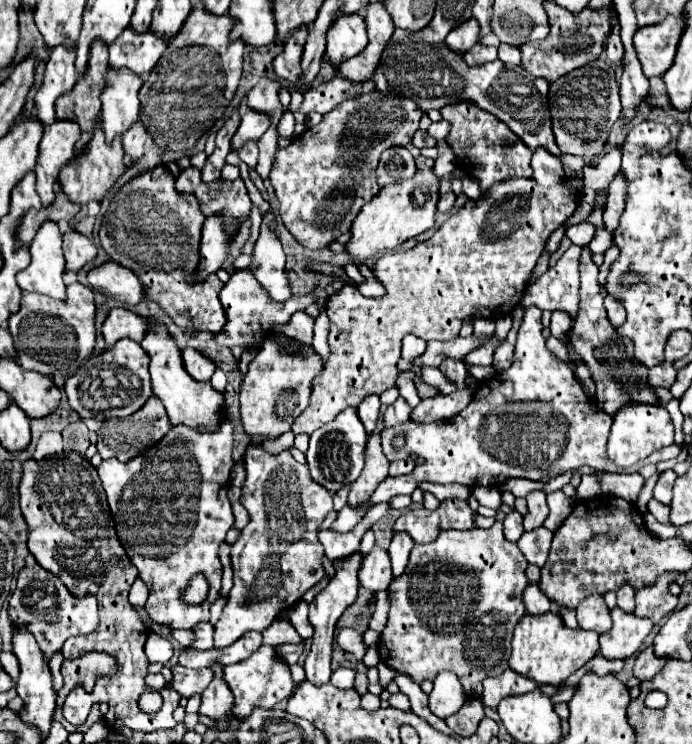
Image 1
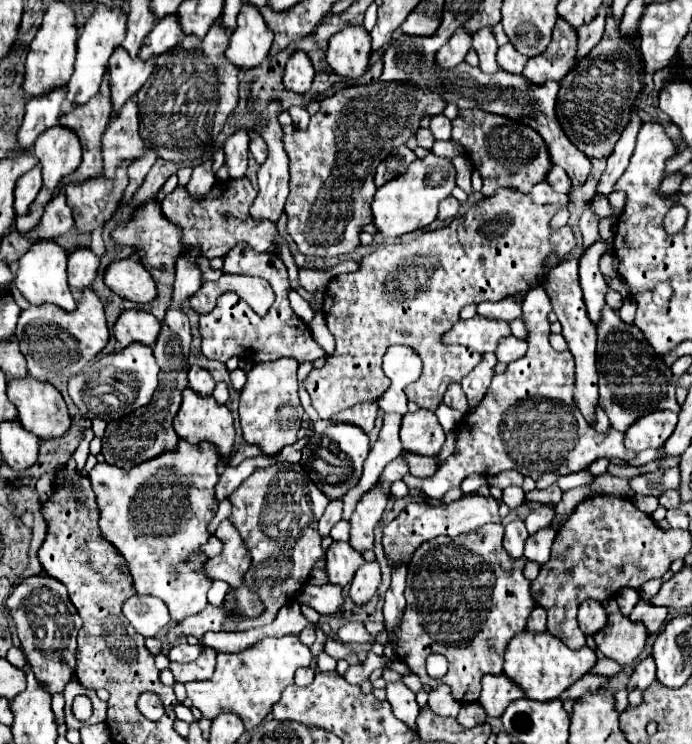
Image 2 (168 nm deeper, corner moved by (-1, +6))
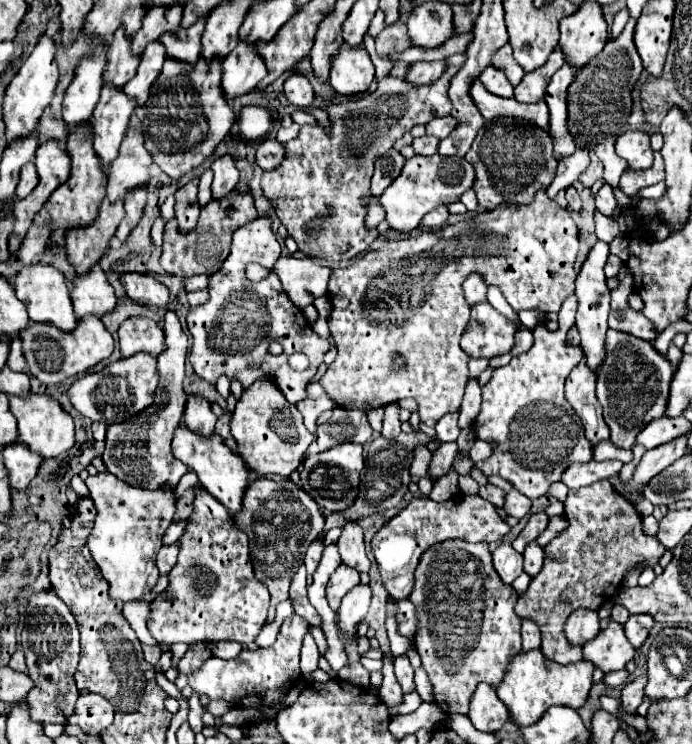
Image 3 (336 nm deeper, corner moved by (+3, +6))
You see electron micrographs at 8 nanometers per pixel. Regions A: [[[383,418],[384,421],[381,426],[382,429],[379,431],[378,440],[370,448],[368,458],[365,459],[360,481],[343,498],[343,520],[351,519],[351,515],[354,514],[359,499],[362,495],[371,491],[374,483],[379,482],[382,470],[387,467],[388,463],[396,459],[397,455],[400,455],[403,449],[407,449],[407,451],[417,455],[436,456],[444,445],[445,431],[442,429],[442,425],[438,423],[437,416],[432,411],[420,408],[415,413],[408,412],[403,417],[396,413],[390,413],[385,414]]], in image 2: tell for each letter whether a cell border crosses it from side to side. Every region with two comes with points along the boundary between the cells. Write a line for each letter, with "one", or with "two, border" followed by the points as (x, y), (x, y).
A: two, border (403, 417), (400, 421), (398, 432), (403, 448)

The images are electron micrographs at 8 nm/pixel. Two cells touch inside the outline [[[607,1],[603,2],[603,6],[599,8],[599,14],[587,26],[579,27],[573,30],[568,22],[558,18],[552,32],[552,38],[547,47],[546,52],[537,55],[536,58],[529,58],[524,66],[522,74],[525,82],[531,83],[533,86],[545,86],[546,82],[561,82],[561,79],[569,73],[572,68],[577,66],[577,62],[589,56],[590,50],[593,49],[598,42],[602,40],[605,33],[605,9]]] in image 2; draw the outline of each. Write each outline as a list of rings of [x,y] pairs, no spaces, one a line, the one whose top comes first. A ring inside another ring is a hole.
[[[607,1],[599,8],[599,14],[587,26],[577,29],[576,62],[589,56],[590,50],[602,40],[605,33],[605,9]]]
[[[558,18],[546,52],[529,58],[522,74],[525,82],[533,86],[545,86],[546,82],[561,82],[561,79],[577,66],[577,30]]]

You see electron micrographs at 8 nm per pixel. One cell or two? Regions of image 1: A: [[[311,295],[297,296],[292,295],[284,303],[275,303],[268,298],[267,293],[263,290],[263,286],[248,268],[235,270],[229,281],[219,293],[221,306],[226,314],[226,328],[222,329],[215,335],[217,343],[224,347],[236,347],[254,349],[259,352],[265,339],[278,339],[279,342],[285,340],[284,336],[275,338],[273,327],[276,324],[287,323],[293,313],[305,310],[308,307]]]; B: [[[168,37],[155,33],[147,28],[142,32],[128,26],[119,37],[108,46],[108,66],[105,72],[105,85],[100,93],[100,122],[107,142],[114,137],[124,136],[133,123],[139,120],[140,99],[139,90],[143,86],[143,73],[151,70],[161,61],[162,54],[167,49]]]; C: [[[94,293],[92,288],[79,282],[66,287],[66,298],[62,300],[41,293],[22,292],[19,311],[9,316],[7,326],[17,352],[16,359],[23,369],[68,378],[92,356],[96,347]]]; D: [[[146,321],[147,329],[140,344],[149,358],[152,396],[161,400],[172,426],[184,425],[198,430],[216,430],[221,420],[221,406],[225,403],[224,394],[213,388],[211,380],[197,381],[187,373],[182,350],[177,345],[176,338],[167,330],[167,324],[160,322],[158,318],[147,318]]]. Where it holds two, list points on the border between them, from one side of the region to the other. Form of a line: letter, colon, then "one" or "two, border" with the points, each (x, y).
A: one
B: two, border (108, 66), (114, 68), (125, 67), (140, 75)
C: one
D: one

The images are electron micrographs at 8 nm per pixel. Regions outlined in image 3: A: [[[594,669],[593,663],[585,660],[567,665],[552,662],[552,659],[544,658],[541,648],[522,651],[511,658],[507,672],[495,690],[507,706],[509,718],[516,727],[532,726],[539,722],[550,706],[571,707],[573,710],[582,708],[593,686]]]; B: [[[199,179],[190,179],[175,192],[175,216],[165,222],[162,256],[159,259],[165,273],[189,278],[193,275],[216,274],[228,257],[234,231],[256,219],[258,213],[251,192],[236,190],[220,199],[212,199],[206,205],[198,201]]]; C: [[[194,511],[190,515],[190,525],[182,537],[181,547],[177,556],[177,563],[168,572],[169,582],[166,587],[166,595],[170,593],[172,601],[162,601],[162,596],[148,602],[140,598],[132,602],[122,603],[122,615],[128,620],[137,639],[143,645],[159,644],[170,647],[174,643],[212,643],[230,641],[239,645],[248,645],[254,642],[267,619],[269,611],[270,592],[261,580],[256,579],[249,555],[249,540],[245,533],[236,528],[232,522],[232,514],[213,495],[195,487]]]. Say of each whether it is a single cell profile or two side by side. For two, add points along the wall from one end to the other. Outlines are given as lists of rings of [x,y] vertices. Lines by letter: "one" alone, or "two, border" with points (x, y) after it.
A: one
B: two, border (201, 205), (197, 222), (187, 233), (182, 233), (176, 226), (175, 215)
C: two, border (151, 602), (147, 628), (157, 643)

